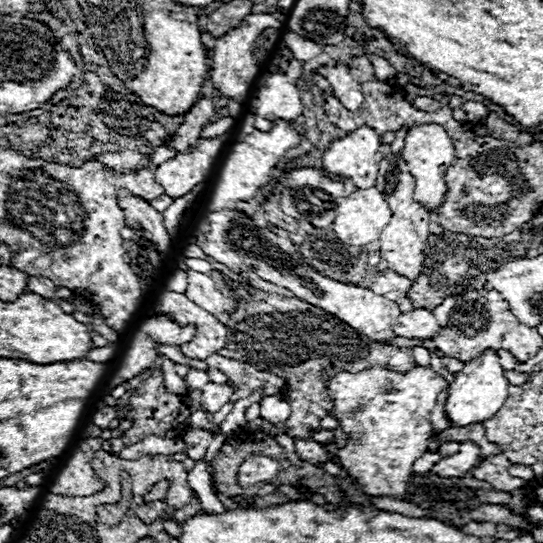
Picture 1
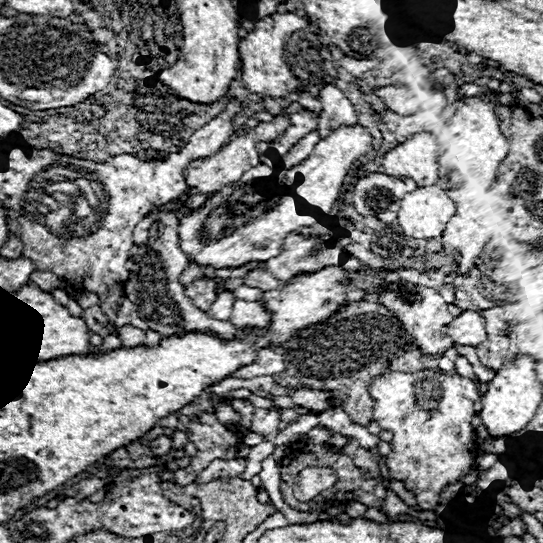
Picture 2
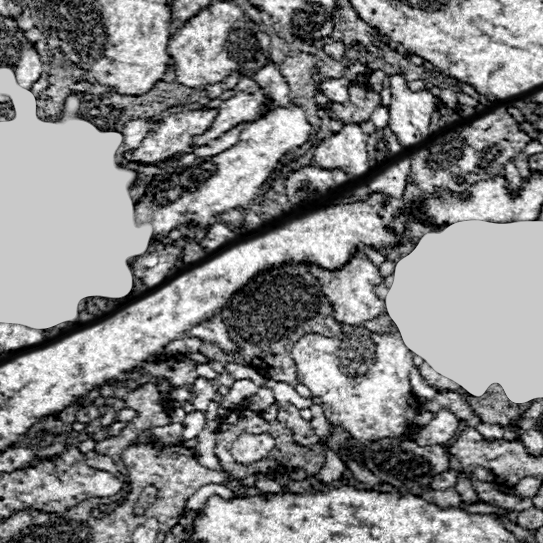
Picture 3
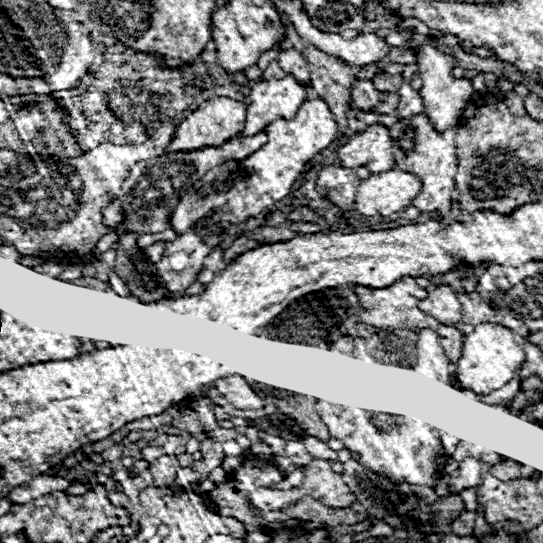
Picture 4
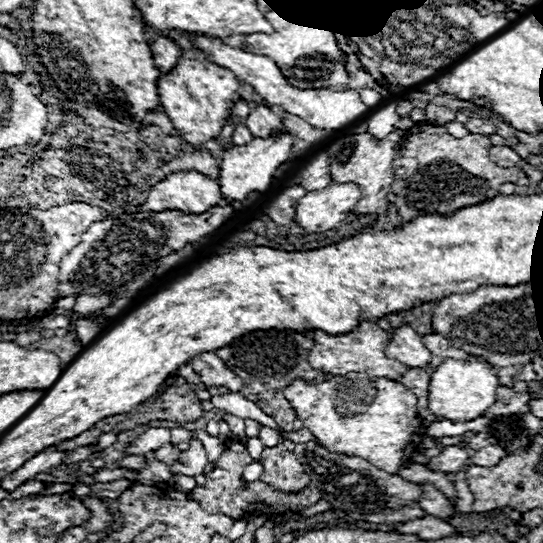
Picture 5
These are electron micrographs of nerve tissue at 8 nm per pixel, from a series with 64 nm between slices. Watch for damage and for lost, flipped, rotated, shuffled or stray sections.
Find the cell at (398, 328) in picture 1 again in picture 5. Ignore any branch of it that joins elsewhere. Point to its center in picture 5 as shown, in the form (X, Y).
(407, 346)

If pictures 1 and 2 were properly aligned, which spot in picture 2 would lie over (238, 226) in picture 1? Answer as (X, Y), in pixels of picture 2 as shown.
(315, 240)

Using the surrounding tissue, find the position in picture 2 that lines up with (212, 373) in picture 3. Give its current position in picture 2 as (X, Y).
(272, 409)

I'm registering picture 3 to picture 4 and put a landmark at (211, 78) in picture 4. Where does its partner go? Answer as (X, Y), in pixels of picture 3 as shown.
(172, 95)

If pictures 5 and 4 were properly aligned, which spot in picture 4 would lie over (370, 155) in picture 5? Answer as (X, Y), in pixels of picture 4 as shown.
(433, 135)

